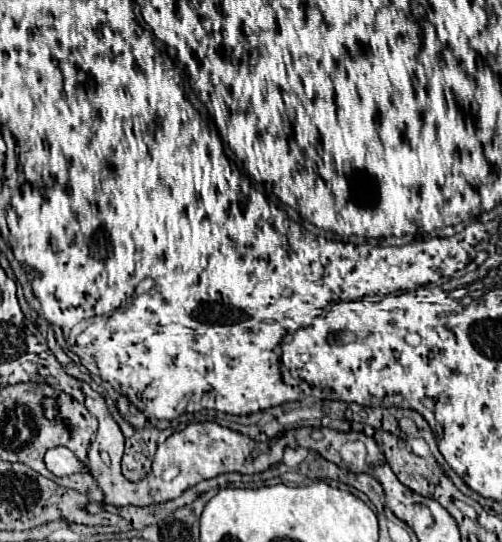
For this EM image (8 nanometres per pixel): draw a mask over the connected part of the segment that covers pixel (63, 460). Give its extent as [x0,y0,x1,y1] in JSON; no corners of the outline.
[45,447,74,477]

